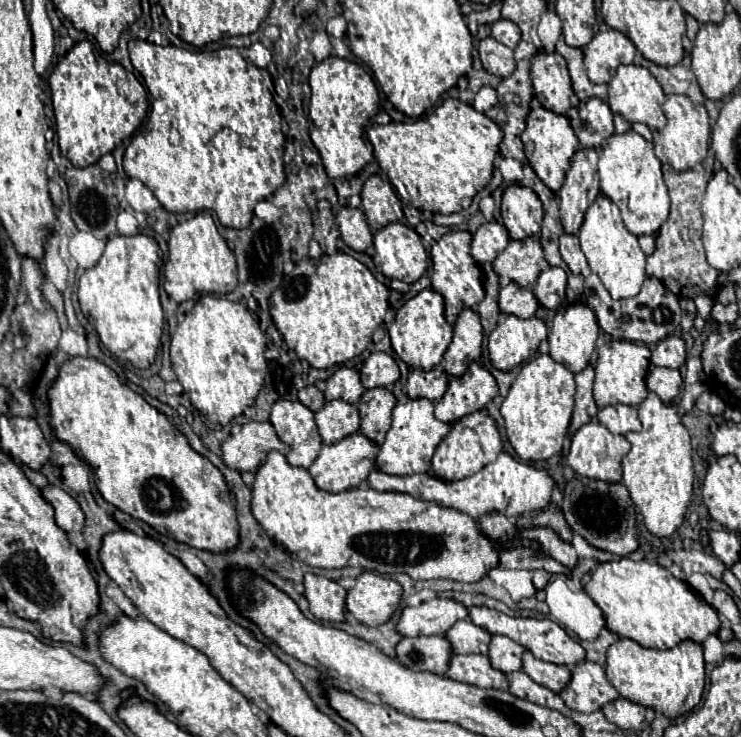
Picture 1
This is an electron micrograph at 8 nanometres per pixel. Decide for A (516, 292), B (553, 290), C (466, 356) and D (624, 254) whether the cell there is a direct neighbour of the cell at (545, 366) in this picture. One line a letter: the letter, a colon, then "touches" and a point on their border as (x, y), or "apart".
A: apart
B: apart
C: apart
D: apart

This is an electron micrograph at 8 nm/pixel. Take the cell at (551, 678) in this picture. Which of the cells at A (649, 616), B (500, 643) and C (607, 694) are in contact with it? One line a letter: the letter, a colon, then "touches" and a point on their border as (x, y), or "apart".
A: apart
B: touches (522, 660)
C: touches (568, 682)

